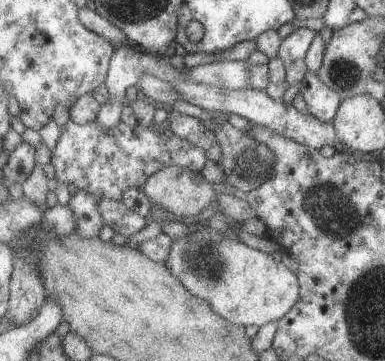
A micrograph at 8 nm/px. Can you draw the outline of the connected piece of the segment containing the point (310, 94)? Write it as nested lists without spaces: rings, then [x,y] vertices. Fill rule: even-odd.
[[[307,72],[300,93],[309,113],[326,121],[333,121],[338,115],[342,97],[332,86],[325,85],[317,72]]]

